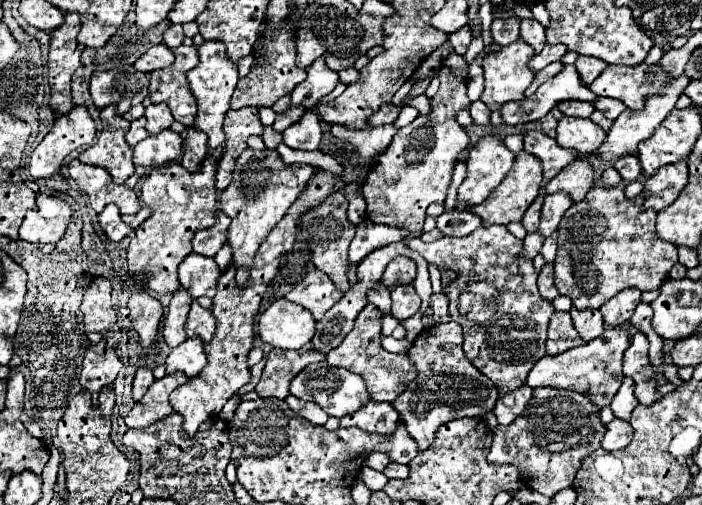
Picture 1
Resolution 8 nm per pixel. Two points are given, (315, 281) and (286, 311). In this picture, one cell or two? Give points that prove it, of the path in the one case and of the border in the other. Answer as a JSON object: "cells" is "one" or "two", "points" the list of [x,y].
{"cells":"two","points":[[284,297],[286,300],[289,300],[294,304],[299,304],[300,306],[306,308],[306,310],[309,310],[317,323]]}

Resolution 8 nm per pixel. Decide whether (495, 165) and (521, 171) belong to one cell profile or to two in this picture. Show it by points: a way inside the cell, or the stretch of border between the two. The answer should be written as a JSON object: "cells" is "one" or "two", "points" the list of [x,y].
{"cells":"two","points":[[471,211],[473,207],[477,207],[484,200],[487,200],[488,196],[500,185],[500,182],[512,169],[515,155]]}

